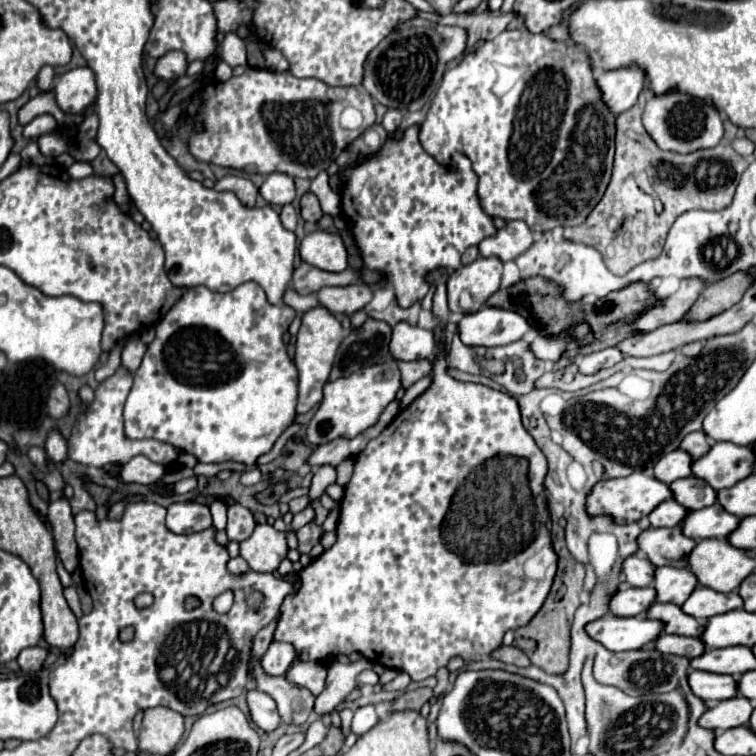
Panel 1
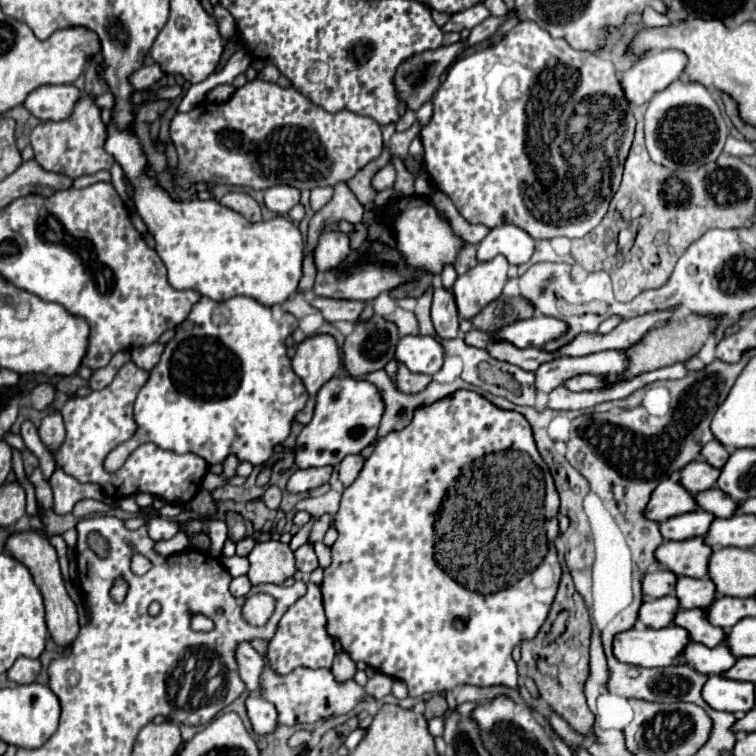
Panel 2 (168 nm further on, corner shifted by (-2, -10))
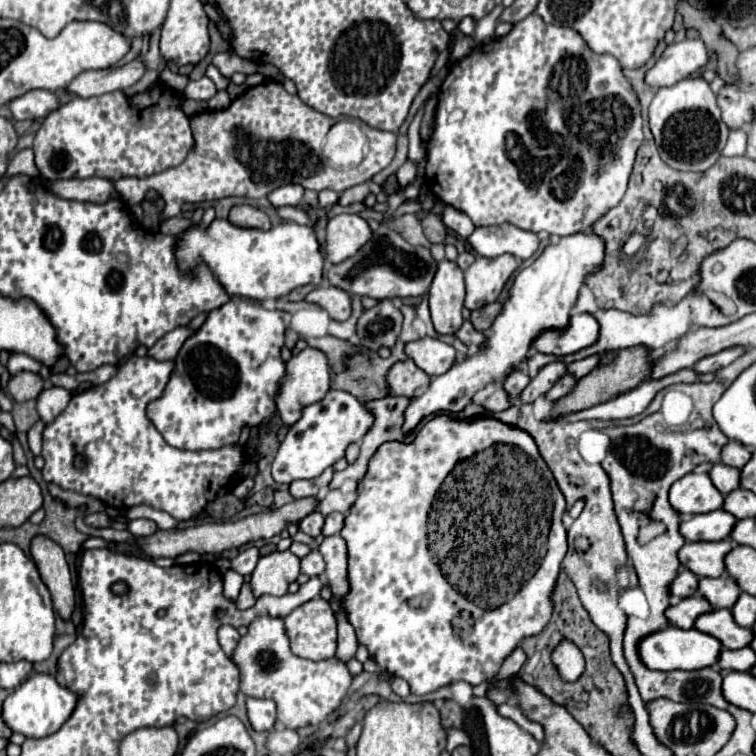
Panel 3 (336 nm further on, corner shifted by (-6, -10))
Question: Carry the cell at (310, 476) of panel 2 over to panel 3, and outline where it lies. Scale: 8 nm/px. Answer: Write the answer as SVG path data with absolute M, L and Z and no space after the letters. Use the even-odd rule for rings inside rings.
M328 468L328 470L324 470L318 478L314 478L314 480L294 480L294 482L290 484L290 494L292 494L294 498L318 496L318 494L330 484L332 474L334 474L334 470Z

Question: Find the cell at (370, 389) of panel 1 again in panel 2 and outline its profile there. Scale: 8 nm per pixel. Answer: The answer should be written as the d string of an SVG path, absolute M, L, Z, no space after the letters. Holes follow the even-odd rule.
M342 374L334 376L320 388L316 396L314 418L296 436L296 448L294 448L296 466L300 470L320 468L326 464L338 466L344 456L362 452L366 446L374 442L382 414L384 414L384 400L374 384L360 382L350 376L342 378Z

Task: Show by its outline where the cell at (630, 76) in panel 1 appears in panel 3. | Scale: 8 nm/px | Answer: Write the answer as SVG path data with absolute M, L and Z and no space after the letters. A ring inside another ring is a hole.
M682 40L668 44L656 64L646 72L646 84L652 90L674 86L706 66L706 46L702 40Z

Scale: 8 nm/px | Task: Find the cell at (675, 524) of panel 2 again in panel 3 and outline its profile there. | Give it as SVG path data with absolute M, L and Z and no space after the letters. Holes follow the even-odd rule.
M720 508L720 510L708 512L708 514L694 514L694 516L682 518L680 534L686 538L686 542L724 540L724 538L728 538L734 522L736 522L736 518Z

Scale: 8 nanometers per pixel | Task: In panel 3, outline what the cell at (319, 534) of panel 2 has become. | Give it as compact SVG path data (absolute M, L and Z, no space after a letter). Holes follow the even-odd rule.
M332 512L326 516L324 520L324 528L322 528L322 536L332 536L332 534L338 534L342 530L342 524L344 524L344 514L340 512Z

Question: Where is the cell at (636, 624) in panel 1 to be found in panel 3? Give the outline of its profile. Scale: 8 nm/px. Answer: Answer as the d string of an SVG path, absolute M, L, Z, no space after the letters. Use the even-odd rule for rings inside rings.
M664 626L658 632L652 632L638 642L638 656L642 664L650 670L700 670L716 664L720 650L722 644L716 638L696 628L680 630L674 626Z

